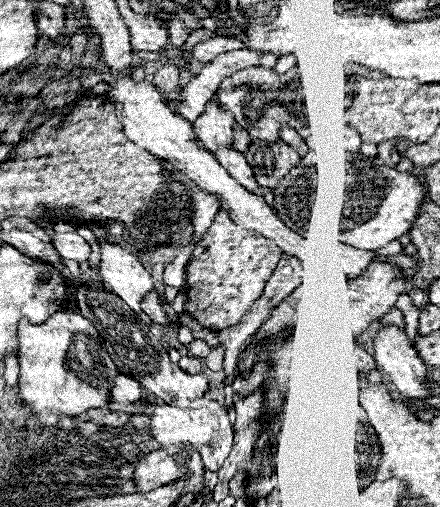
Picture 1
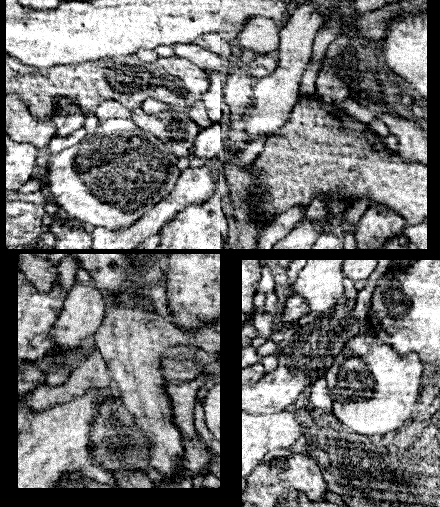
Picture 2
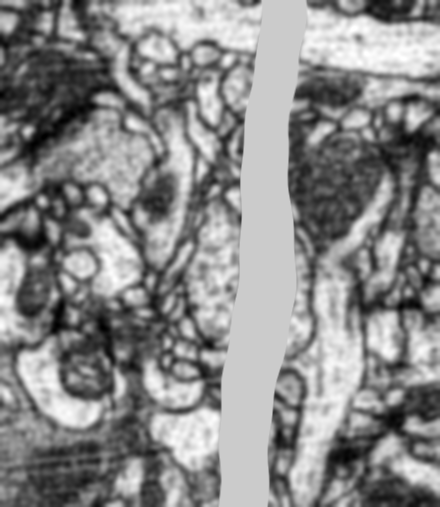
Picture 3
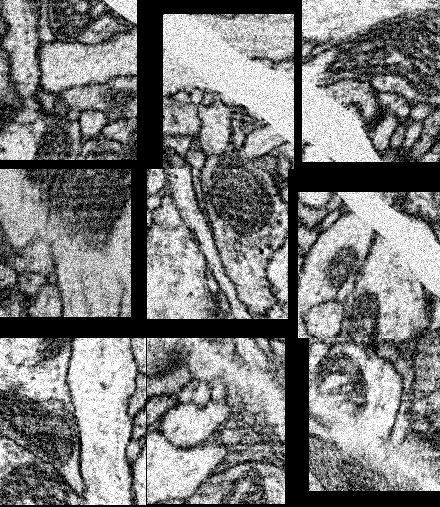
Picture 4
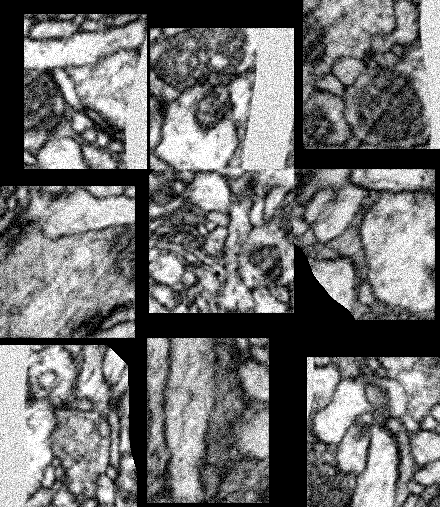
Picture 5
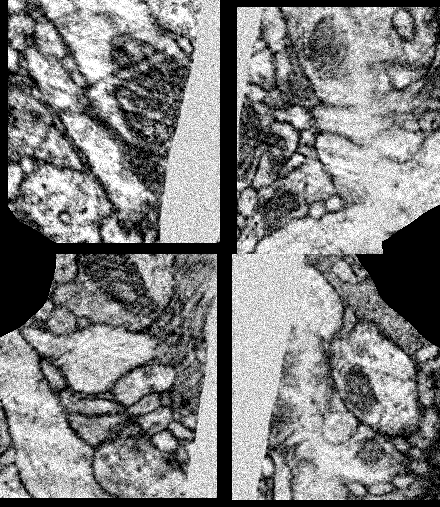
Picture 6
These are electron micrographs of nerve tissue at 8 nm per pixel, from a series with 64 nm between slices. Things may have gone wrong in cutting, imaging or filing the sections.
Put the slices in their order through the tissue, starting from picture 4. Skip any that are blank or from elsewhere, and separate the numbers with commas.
4, 6, 3, 2, 1, 5

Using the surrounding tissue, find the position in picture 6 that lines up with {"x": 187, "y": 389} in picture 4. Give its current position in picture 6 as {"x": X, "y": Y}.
{"x": 139, "y": 408}

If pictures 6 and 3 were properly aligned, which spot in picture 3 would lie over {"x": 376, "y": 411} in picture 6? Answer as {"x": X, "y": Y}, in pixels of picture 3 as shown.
{"x": 39, "y": 255}

